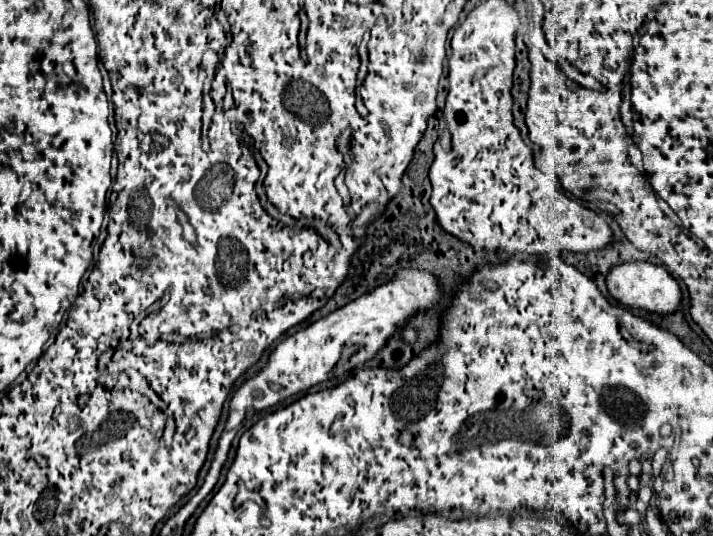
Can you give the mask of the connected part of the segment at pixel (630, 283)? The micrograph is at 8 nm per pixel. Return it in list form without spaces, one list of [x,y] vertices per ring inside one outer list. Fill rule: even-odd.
[[[652,262],[618,264],[618,266],[610,268],[610,272],[606,276],[606,284],[608,284],[608,292],[616,300],[620,300],[622,304],[652,310],[652,312],[658,312],[658,314],[670,314],[670,312],[678,310],[680,300],[682,300],[682,292],[680,292],[678,282],[666,272],[664,266],[658,266],[658,264],[652,264]]]

